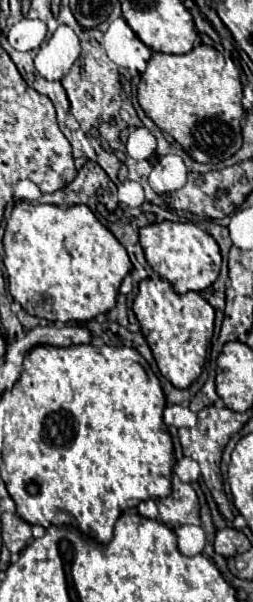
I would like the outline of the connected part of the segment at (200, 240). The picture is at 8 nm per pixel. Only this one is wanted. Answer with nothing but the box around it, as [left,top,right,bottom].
[140,222,222,294]

